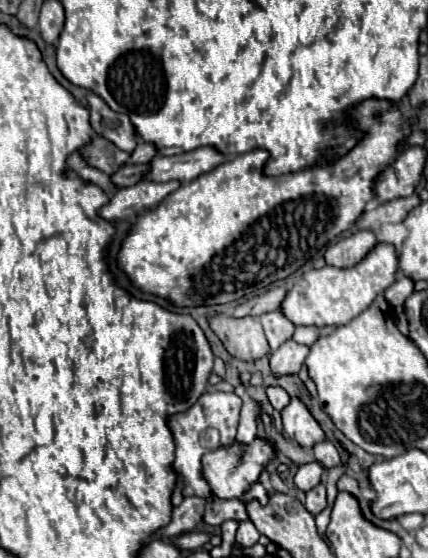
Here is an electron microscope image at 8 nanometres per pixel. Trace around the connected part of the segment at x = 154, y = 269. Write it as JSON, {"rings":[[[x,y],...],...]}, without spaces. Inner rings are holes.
{"rings":[[[365,100],[353,108],[353,118],[355,124],[365,132],[365,140],[361,140],[347,156],[331,164],[271,178],[263,176],[261,172],[267,152],[253,150],[219,164],[211,172],[201,174],[191,182],[181,184],[175,192],[163,198],[155,210],[149,210],[137,218],[121,242],[117,266],[143,294],[159,296],[173,306],[183,308],[227,304],[287,278],[343,230],[355,224],[365,204],[373,198],[375,176],[395,160],[397,144],[411,130],[409,124],[401,122],[399,106],[383,100]]]}

